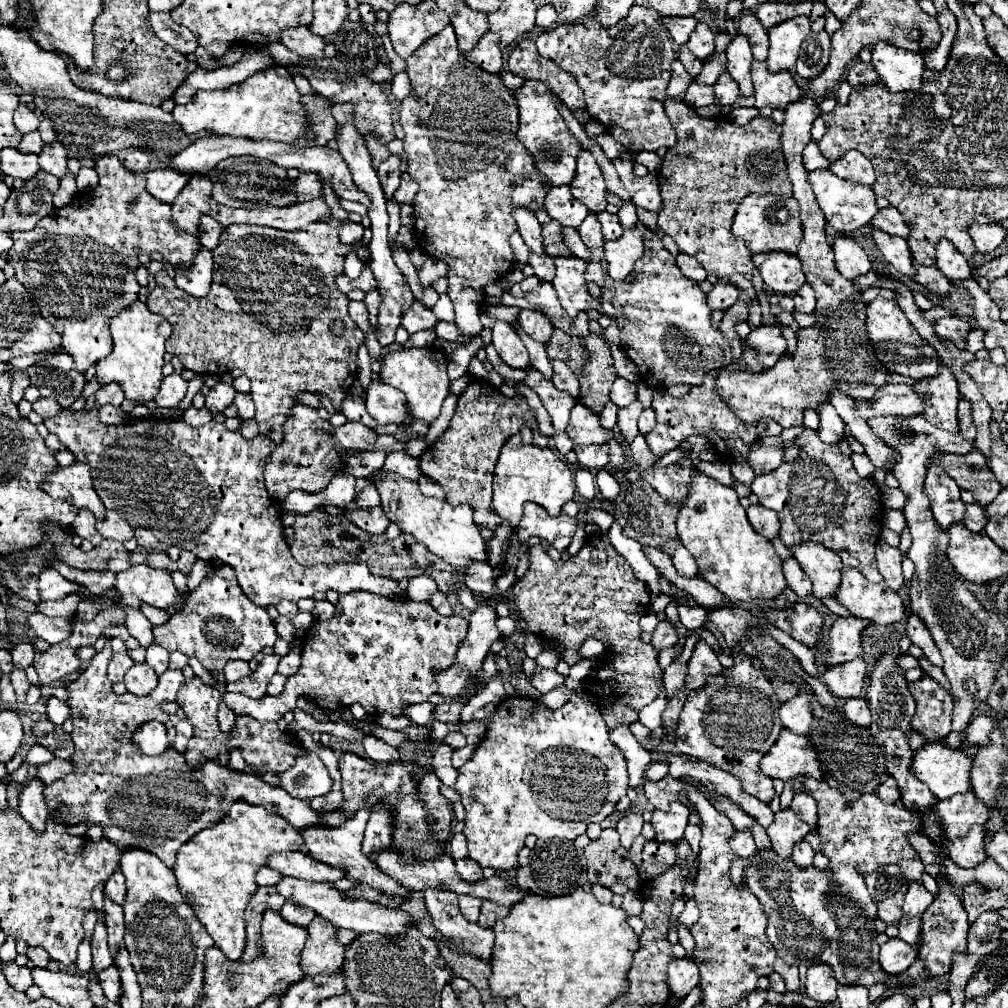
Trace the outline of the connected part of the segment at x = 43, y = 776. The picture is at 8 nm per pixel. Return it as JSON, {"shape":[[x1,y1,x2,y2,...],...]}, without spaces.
{"shape":[[53,758,51,762,41,764,37,768,37,776,43,784,53,784,55,780,59,780,59,776,65,776,67,772,71,772,71,762,61,758]]}

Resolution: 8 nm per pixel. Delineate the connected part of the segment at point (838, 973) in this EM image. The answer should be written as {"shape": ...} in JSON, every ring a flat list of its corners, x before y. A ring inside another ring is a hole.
{"shape":[[757,850,757,860,759,860,759,868,757,868,757,866,747,866,747,868,743,870,743,880,745,880,745,886,747,886,747,888,759,898,759,902,763,904,765,914,767,914,767,930,765,930,765,932,767,932,767,938,769,938,769,942,773,944,773,948,779,952,779,956,781,956,781,960,783,960,785,964,791,964,791,966,801,966,801,964,805,964,805,966,809,968,811,964,825,962,825,964,829,964,829,966,833,968,835,978,837,978,839,984,859,984,859,986,865,986,865,988,871,988,871,986,875,986,875,984,885,984,885,986,889,986,889,988,905,988,905,986,909,986,909,984,903,984,903,982,899,980,899,976,891,976,891,974,883,972,883,968,881,968,881,964,879,964,879,944,877,944,877,930,875,930,877,904,869,898,869,890,867,890,867,886,865,886,865,880,863,880,863,876,857,872,855,866,839,866,837,872,835,872,831,866,827,866,825,870,817,870,813,864,807,866,807,868,799,868,791,858,781,858,781,856,775,854,773,850]]}

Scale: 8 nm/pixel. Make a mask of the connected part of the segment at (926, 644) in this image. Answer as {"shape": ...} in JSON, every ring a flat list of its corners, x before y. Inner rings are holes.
{"shape":[[911,614,911,616,907,618,907,636,909,636,909,640,911,640,915,646,919,646,919,648,925,652,925,656,927,656,935,666,941,666,941,664,943,664,943,658,939,656,939,650,937,650,933,638,931,638,931,632,927,630,925,622,923,622,919,616,915,616,915,614]]}

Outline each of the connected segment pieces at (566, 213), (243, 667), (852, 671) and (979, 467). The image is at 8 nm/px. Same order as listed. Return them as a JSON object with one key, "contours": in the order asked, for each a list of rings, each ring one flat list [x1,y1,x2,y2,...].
{"contours":[[[569,186,551,188,551,192,547,194,547,212,561,226,571,226,571,228,579,228,579,224,589,214,589,210,571,196]],[[231,660,231,662,227,662,225,668,223,668,223,672,225,672,225,680,227,682,237,682,237,680,241,680,245,676,251,676,249,664,243,662,243,660]],[[859,658,859,660,847,662,847,664,837,664,837,666,827,668,823,674,823,680,833,696,849,700,849,698,861,696,867,672,869,672,869,668,867,668,865,660]],[[977,450,965,456,937,454,931,464,943,464,945,472,959,484,959,488,973,492,975,500,979,500,983,506,991,504,1001,490,995,476,991,476,991,470,987,468,985,456]]]}

